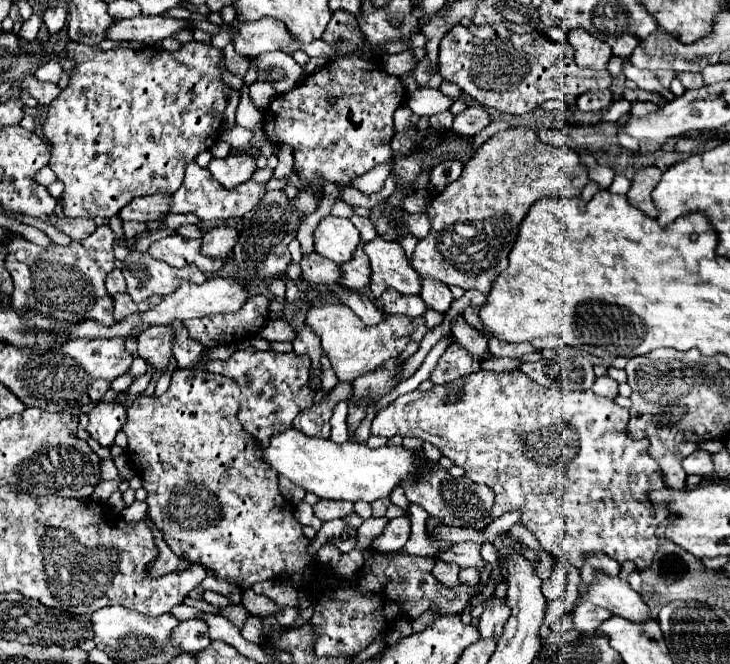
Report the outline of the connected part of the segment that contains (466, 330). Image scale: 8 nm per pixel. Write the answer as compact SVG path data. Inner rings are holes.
M459 317L453 325L451 325L451 333L457 339L457 343L461 343L477 361L485 361L489 347L487 347L487 339L483 339L483 335L479 335L471 325L467 325L463 321L463 317Z

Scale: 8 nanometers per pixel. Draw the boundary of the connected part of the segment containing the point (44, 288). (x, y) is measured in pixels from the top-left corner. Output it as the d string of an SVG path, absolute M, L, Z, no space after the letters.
M97 225L97 229L81 241L71 239L69 245L51 243L47 247L33 245L19 233L7 233L9 235L1 241L1 245L7 249L5 267L15 283L11 295L11 303L15 307L35 307L39 311L39 317L35 317L39 327L47 327L47 319L43 319L43 315L55 315L55 319L59 317L63 323L79 319L97 319L103 325L115 323L111 315L111 297L107 295L103 283L107 273L115 269L115 233L109 225Z

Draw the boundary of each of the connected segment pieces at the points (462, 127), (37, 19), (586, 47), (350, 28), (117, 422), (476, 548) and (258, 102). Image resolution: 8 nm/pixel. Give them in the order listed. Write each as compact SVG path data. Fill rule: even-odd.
M467 107L453 119L453 131L459 135L475 135L491 123L489 113L483 107Z
M35 9L33 15L23 21L23 27L21 27L21 31L19 31L21 39L27 39L27 41L35 39L37 33L39 33L39 27L41 27L41 15L39 15L39 11ZM35 23L37 23L37 25L35 25Z
M573 31L569 33L569 43L575 51L575 61L579 67L589 67L595 71L607 69L611 47L605 41L599 41L587 31Z
M335 11L331 15L331 21L323 33L323 41L325 43L337 43L339 37L347 39L347 41L353 41L353 43L361 43L363 41L363 35L357 27L357 17L351 15L349 11Z
M99 401L99 405L89 413L87 431L103 447L111 447L117 433L123 429L125 423L127 423L127 415L125 415L123 405L119 405L115 401L111 401L111 403Z
M451 543L449 549L441 549L435 555L437 561L445 563L457 563L461 569L475 567L479 571L485 569L485 559L481 557L481 545L479 543Z
M257 81L257 83L249 85L249 97L257 109L267 109L269 103L275 99L275 95L277 93L273 91L273 87L269 83Z

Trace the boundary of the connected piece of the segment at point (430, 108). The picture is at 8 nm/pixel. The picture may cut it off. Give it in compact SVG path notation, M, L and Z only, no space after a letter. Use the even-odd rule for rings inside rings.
M431 87L417 89L415 93L409 95L409 101L407 101L407 105L413 109L413 113L421 115L421 117L429 117L435 113L447 111L451 107L451 103L453 101L449 97L445 97L439 89L431 89Z

